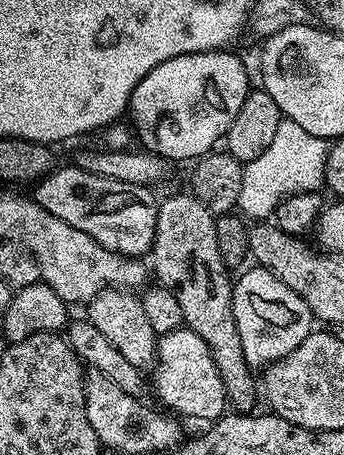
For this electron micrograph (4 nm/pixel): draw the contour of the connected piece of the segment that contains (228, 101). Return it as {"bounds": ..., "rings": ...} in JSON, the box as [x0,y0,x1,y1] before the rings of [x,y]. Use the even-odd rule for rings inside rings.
{"bounds":[128,49,250,161],"rings":[[[228,49],[219,51],[199,51],[189,55],[179,55],[159,63],[134,89],[128,102],[128,111],[132,115],[135,138],[140,138],[139,146],[160,155],[169,161],[190,159],[196,161],[207,155],[223,140],[230,129],[230,121],[238,117],[238,109],[242,109],[242,101],[246,101],[250,84],[248,71],[244,63]]]}

